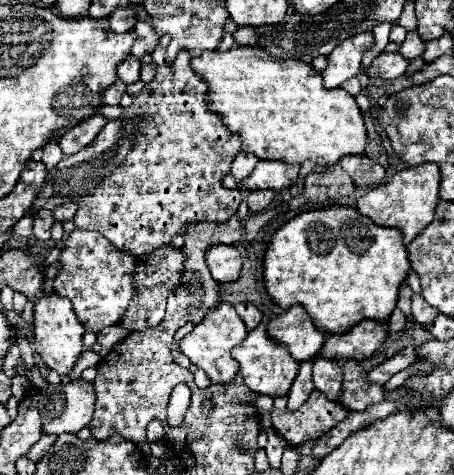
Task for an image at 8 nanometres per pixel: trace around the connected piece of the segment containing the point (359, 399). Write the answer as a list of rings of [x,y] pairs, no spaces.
[[[355,360],[343,364],[343,394],[341,404],[347,410],[365,410],[371,404],[385,400],[381,384],[369,382],[367,372]]]

